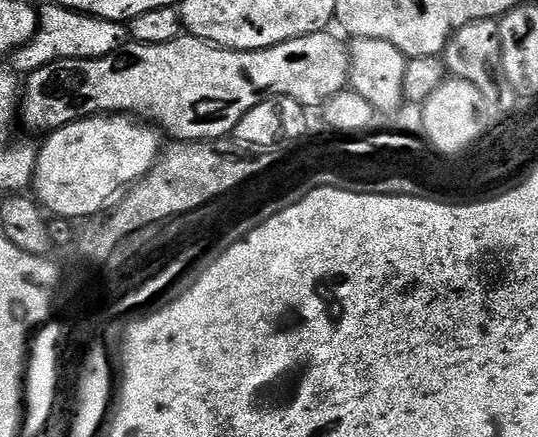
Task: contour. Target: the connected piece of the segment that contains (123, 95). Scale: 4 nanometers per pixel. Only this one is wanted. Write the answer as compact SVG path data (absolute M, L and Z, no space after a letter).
M324 30L314 32L308 36L301 38L293 38L281 42L277 46L269 46L261 50L249 50L248 52L238 52L232 48L219 48L215 44L208 44L206 40L197 38L196 36L182 35L177 37L173 42L161 42L160 44L137 44L134 42L124 43L118 52L102 56L101 58L89 58L88 60L58 60L49 66L39 68L37 71L30 73L26 77L25 83L21 88L21 120L24 120L29 127L35 132L46 133L48 130L63 128L66 124L72 124L78 120L83 120L87 116L102 116L104 114L130 114L135 118L142 118L144 121L150 122L152 125L158 126L168 137L174 138L179 142L190 142L192 140L217 140L222 141L223 136L230 137L234 133L237 122L241 122L241 118L245 118L245 114L249 114L249 110L253 110L253 106L257 106L263 100L270 100L277 96L285 98L293 98L304 108L308 110L318 109L320 106L332 100L338 92L344 91L348 87L349 77L351 75L351 53L346 43L342 44L335 36L330 36L330 31Z

